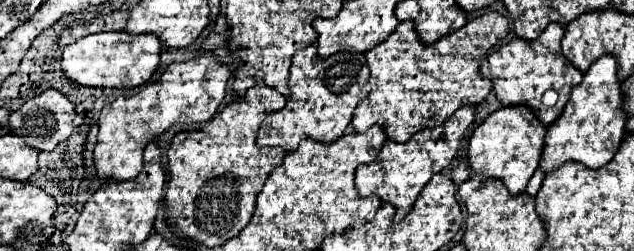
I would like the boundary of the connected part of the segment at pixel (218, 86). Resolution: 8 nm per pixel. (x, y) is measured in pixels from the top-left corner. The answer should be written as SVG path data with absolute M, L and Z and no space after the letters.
M203 53L185 63L171 63L157 83L147 85L133 97L117 97L99 115L99 135L93 151L93 161L99 179L131 181L143 165L143 149L175 123L209 121L223 97L231 77L231 65L219 63L211 53Z

